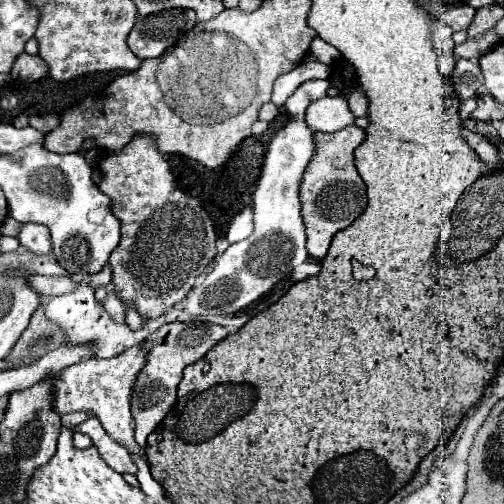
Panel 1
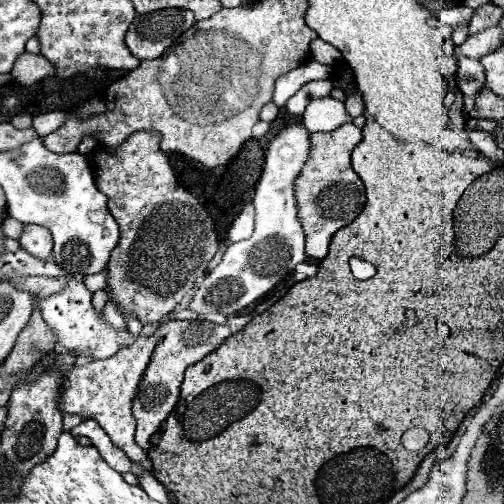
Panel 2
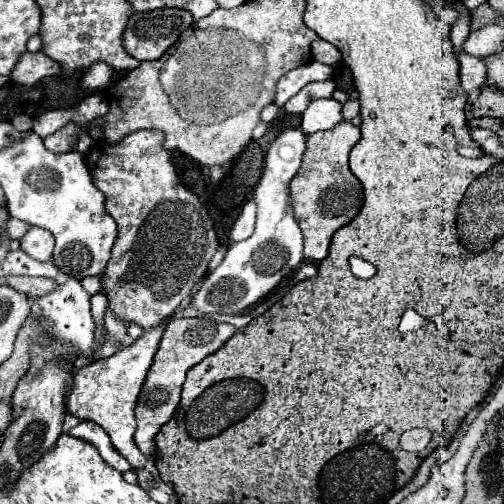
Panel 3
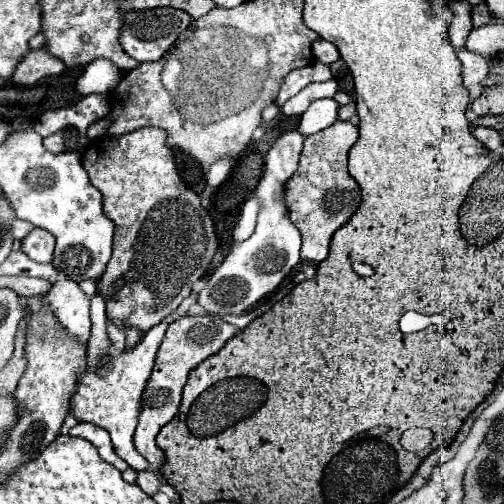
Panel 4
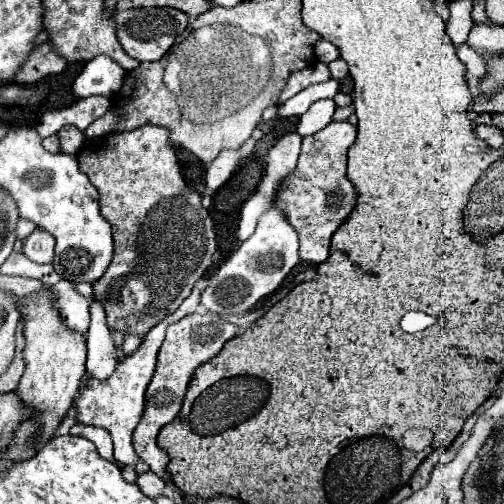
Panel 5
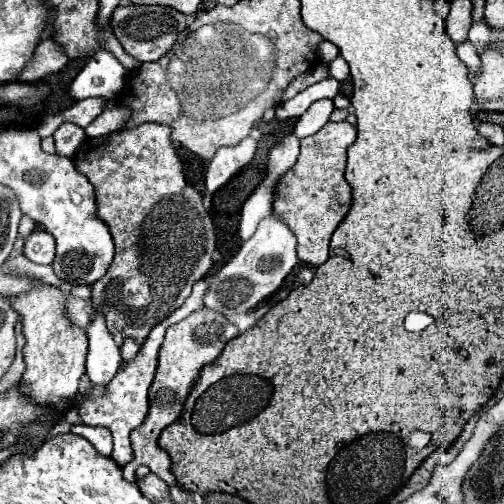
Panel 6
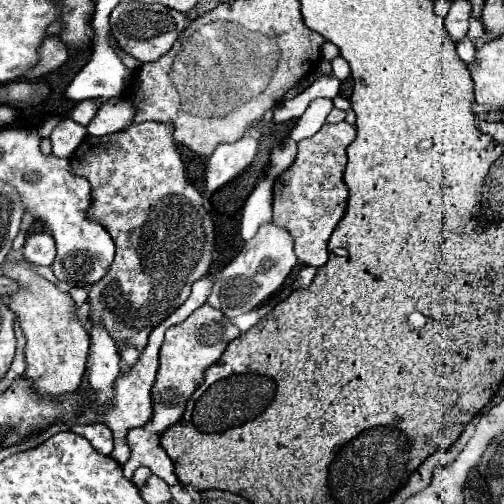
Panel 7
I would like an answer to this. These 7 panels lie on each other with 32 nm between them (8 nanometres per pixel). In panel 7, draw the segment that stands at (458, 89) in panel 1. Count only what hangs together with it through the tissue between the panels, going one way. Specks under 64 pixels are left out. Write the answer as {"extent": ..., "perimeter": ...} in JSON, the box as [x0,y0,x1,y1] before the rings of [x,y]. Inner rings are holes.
{"extent":[458,38,476,66],"perimeter":[[[466,38],[458,42],[458,56],[468,64],[472,66],[476,62],[476,46],[472,42],[468,42]]]}

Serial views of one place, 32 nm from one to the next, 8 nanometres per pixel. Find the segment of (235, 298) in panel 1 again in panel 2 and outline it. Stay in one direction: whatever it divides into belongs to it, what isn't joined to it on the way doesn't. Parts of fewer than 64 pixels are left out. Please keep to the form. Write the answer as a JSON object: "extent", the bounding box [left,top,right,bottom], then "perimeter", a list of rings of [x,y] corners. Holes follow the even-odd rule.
{"extent":[188,80,332,314],"perimeter":[[[314,80],[306,82],[288,102],[286,110],[298,116],[298,122],[288,124],[280,130],[274,140],[268,144],[266,162],[262,168],[262,176],[256,184],[254,192],[254,208],[256,208],[256,228],[254,234],[244,240],[230,244],[214,270],[210,270],[194,288],[192,298],[188,302],[188,310],[196,314],[238,314],[252,302],[260,300],[268,294],[286,274],[290,274],[296,264],[306,260],[304,252],[304,230],[298,218],[294,182],[300,176],[308,154],[310,154],[310,132],[302,124],[302,115],[308,102],[314,98],[330,96],[332,82],[330,80]]]}

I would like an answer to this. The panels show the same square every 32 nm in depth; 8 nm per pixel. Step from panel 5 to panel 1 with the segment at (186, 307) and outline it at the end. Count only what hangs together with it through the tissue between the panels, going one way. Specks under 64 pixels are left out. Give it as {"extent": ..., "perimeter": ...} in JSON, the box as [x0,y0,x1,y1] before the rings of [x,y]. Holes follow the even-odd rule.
{"extent":[52,344,148,456],"perimeter":[[[140,344],[136,352],[124,352],[124,356],[116,356],[110,360],[100,360],[100,358],[90,358],[86,362],[74,364],[64,368],[58,376],[52,378],[52,406],[58,414],[66,412],[92,412],[100,422],[104,422],[106,432],[110,436],[116,436],[130,454],[140,454],[144,456],[144,450],[136,444],[134,440],[134,420],[130,414],[130,396],[132,388],[136,382],[136,376],[140,368],[144,366],[148,352],[148,344]]]}

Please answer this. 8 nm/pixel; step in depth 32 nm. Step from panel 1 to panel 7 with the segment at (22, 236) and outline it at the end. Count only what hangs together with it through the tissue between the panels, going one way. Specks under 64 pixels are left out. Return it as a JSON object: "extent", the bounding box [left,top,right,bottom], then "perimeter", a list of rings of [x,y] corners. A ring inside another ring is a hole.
{"extent":[22,232,56,266],"perimeter":[[[48,232],[30,234],[26,238],[22,254],[28,262],[40,264],[40,266],[50,266],[54,262],[54,256],[56,256],[56,246],[54,246],[52,234],[48,234]]]}

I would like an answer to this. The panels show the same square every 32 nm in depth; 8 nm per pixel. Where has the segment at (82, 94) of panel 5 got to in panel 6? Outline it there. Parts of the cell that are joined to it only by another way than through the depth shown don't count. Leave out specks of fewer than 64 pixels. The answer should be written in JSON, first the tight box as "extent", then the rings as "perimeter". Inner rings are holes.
{"extent":[70,52,130,100],"perimeter":[[[96,52],[72,82],[70,96],[78,100],[90,96],[112,100],[122,92],[128,74],[130,72],[110,52]]]}

